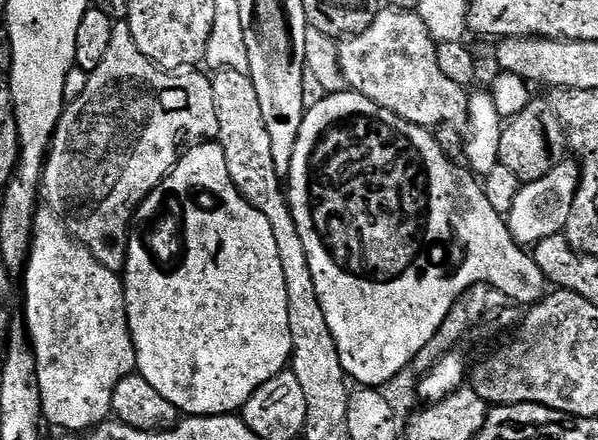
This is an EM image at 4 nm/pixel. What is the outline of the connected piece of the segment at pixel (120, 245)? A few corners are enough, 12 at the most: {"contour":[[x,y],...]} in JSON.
{"contour":[[127,22],[65,107],[43,203],[123,273],[136,207],[191,136],[212,81],[169,74]]}

